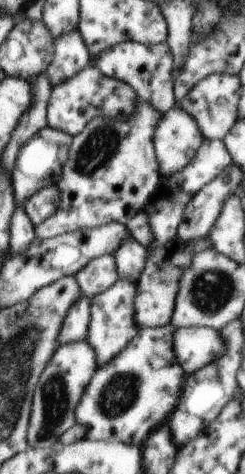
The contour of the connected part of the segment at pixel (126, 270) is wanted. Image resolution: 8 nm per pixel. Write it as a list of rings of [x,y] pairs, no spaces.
[[[128,234],[128,238],[124,238],[112,252],[118,277],[138,281],[146,265],[147,254],[147,249],[132,234]]]

